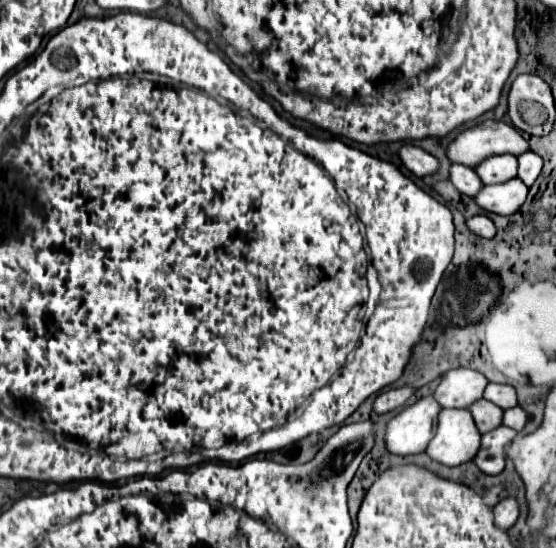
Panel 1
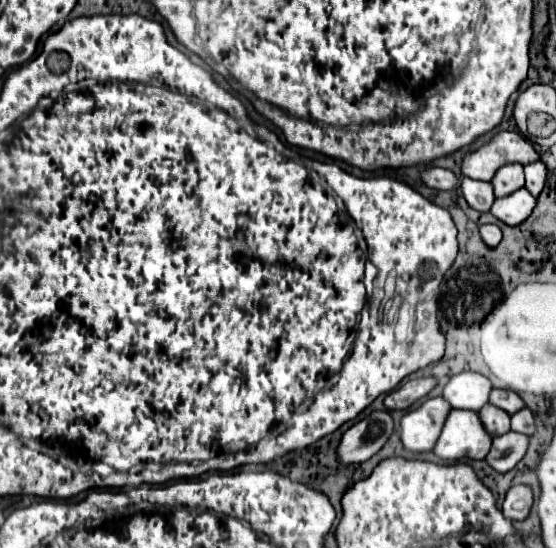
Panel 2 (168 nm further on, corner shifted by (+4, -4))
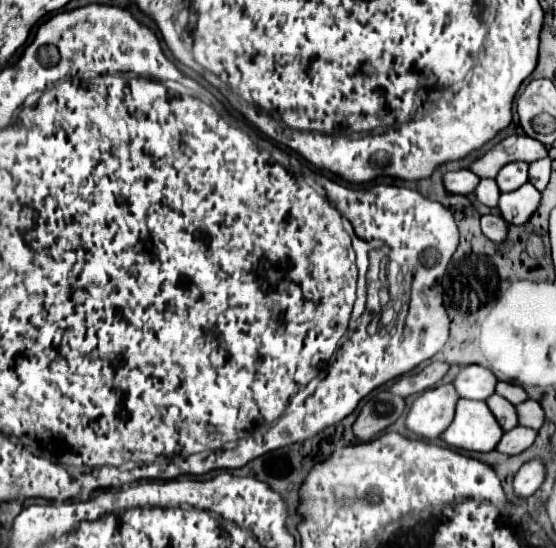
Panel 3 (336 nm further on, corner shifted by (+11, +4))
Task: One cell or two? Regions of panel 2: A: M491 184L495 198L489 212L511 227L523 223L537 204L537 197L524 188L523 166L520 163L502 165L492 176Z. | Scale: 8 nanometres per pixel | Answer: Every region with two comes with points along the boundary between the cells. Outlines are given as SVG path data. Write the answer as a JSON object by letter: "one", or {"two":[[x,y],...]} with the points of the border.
{"A":{"two":[[523,188],[518,188],[508,194],[495,198]]}}

